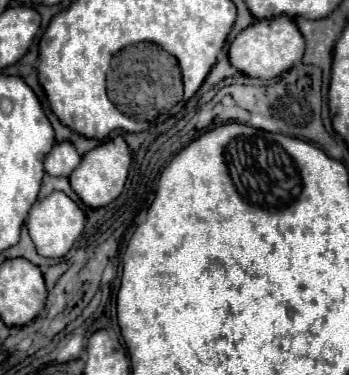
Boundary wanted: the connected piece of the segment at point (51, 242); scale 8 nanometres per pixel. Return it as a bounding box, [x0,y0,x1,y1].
[26,191,86,259]

